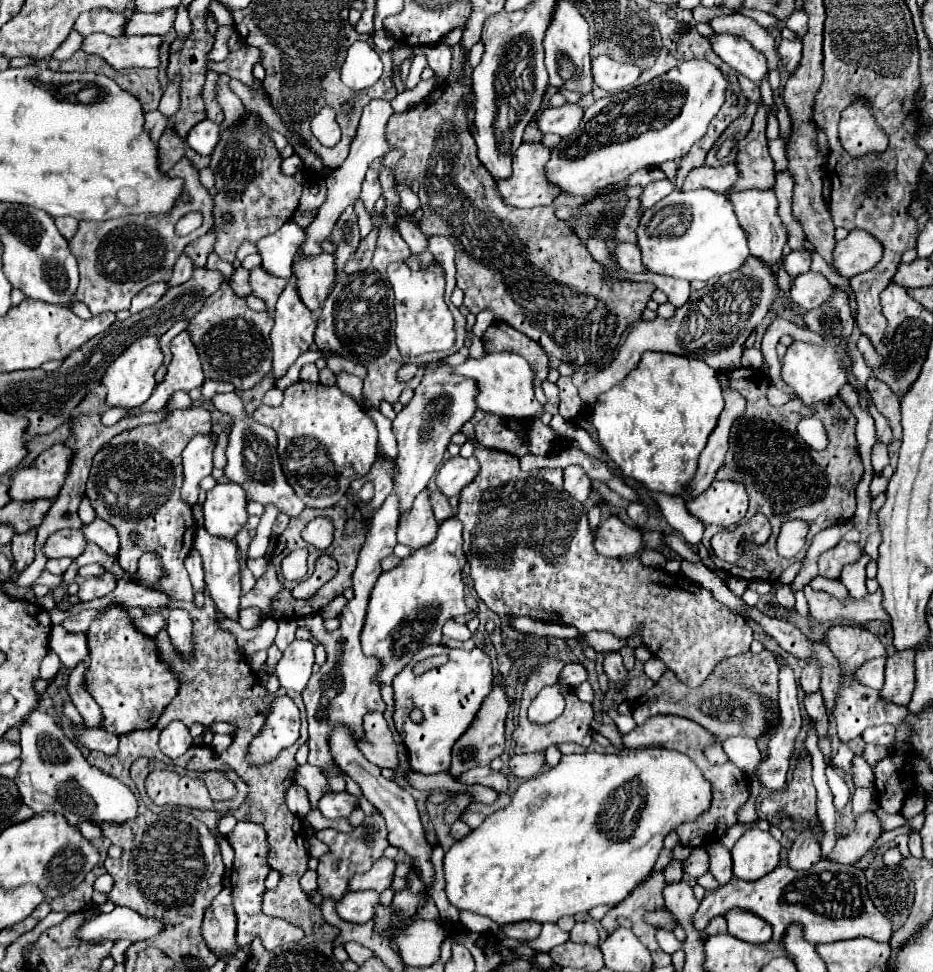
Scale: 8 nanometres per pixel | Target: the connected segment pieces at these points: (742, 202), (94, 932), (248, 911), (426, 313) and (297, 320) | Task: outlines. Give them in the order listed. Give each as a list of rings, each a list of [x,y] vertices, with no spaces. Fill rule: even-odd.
[[[757,190],[733,192],[733,194],[729,194],[729,200],[731,200],[733,210],[737,214],[739,226],[747,234],[751,256],[763,260],[765,264],[769,264],[775,270],[777,264],[781,262],[781,250],[783,250],[783,246],[789,240],[787,226],[777,216],[777,198],[775,198],[775,192],[773,190],[765,190],[765,192],[757,192]]]
[[[117,906],[109,914],[89,916],[77,930],[81,942],[101,942],[101,940],[121,940],[129,938],[133,942],[155,936],[161,930],[159,920],[145,920],[141,914]]]
[[[237,822],[233,832],[227,836],[231,848],[235,850],[235,862],[231,870],[231,888],[233,888],[233,906],[237,914],[236,943],[241,948],[252,943],[255,938],[261,938],[264,947],[273,951],[288,943],[298,943],[303,938],[299,926],[293,926],[281,918],[271,918],[261,912],[261,900],[265,894],[265,876],[269,874],[267,866],[267,844],[265,830],[261,824],[253,822]]]
[[[395,262],[387,270],[395,292],[395,340],[403,356],[419,356],[425,352],[447,352],[455,344],[453,316],[443,300],[445,274],[439,264],[411,272],[407,264]]]
[[[289,278],[287,288],[283,290],[283,294],[277,300],[275,306],[275,326],[271,330],[271,346],[273,346],[273,380],[281,378],[287,374],[289,366],[303,354],[309,350],[309,346],[313,344],[313,332],[315,332],[315,320],[309,312],[309,308],[305,308],[305,304],[301,304],[297,290],[293,286],[293,278]]]

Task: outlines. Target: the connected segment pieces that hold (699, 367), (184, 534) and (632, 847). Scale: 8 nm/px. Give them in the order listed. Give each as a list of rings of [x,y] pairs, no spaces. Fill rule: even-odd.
[[[643,352],[637,368],[625,376],[623,382],[613,386],[609,392],[599,394],[593,410],[591,422],[597,428],[599,442],[605,452],[615,460],[625,476],[631,476],[645,484],[649,490],[659,490],[671,496],[685,492],[685,484],[693,478],[697,470],[697,458],[703,452],[709,434],[717,426],[721,408],[721,384],[717,382],[717,372],[703,360],[693,360],[669,352]]]
[[[201,406],[173,410],[157,426],[137,426],[125,430],[111,438],[95,454],[87,482],[87,498],[91,500],[95,512],[103,516],[103,520],[109,520],[119,532],[119,566],[135,576],[141,554],[155,552],[161,560],[163,576],[149,590],[165,592],[173,600],[193,600],[193,588],[183,560],[193,548],[193,534],[197,528],[191,506],[181,498],[181,452],[187,442],[201,432],[211,432],[210,413]],[[133,530],[139,532],[139,542],[129,538]]]
[[[645,748],[645,750],[627,750],[625,754],[595,754],[595,752],[585,752],[585,754],[565,754],[561,758],[561,762],[555,768],[549,768],[545,772],[541,772],[539,776],[523,782],[517,792],[513,794],[513,800],[507,808],[497,810],[493,814],[489,814],[483,824],[475,830],[471,830],[463,840],[455,842],[449,852],[443,858],[443,874],[445,874],[445,892],[447,892],[447,900],[461,912],[475,912],[481,916],[491,918],[495,924],[499,926],[507,926],[507,924],[515,924],[515,922],[523,922],[523,920],[535,920],[539,924],[545,922],[557,922],[563,916],[575,916],[575,914],[585,914],[595,906],[601,904],[619,904],[621,900],[625,900],[629,896],[629,892],[639,884],[639,880],[643,876],[647,876],[651,872],[651,868],[657,862],[659,850],[663,848],[663,840],[667,836],[667,832],[675,830],[677,824],[695,820],[701,812],[705,812],[711,804],[711,784],[703,778],[701,770],[683,754],[677,752],[669,752],[669,750],[661,750],[661,748]],[[633,802],[633,812],[637,812],[637,820],[635,820],[635,830],[629,838],[625,840],[613,840],[609,834],[605,834],[605,824],[609,818],[615,818],[615,814],[619,814],[619,810],[623,810],[621,806],[627,806]]]

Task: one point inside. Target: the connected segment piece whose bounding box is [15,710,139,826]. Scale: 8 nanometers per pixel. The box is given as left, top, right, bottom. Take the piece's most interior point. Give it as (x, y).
(54, 775)

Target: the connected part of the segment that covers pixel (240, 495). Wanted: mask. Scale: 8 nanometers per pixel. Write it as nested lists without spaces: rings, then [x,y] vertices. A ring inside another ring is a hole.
[[[225,482],[225,484],[215,484],[209,492],[207,492],[207,500],[203,504],[203,512],[205,512],[205,530],[213,536],[221,536],[221,538],[229,538],[233,540],[237,536],[237,532],[243,528],[245,520],[249,518],[247,510],[247,500],[245,500],[245,490],[233,482]]]

